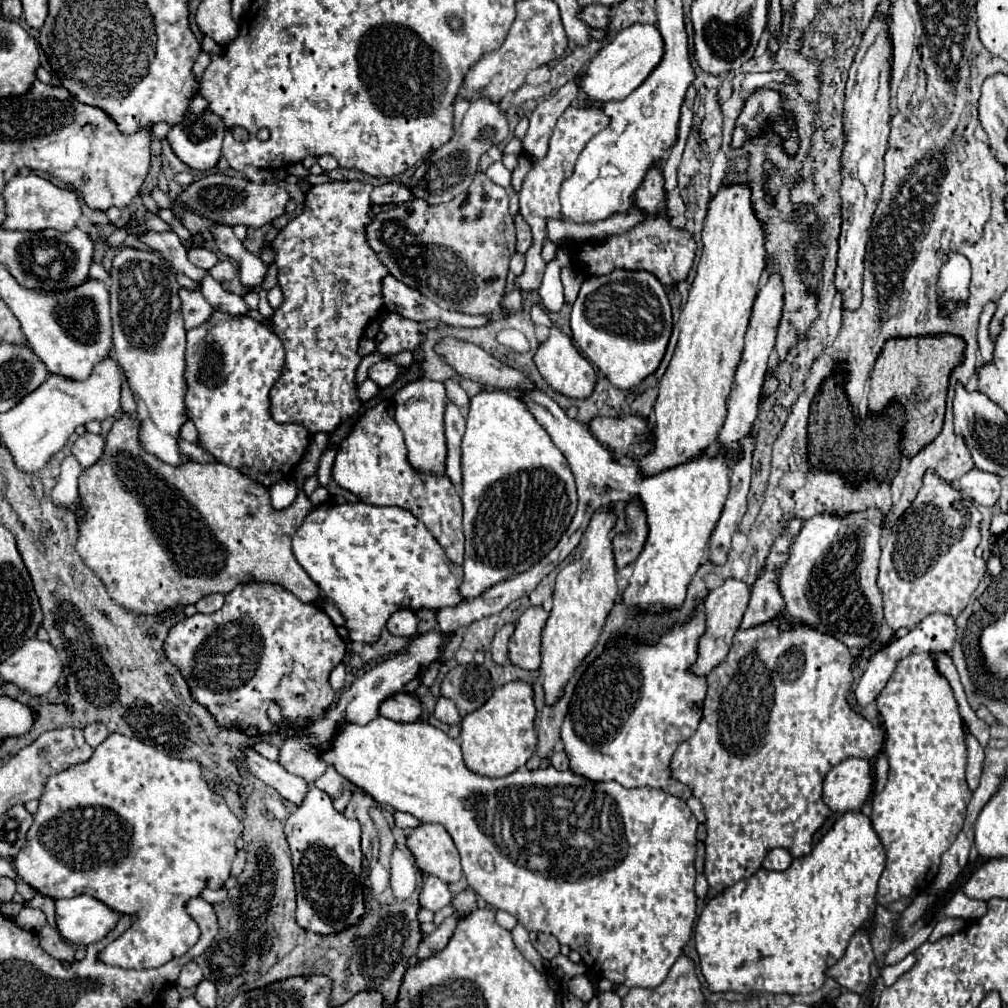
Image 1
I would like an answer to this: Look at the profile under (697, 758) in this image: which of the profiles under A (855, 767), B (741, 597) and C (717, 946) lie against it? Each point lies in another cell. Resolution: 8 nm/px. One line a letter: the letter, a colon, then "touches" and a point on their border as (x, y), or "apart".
A: touches (830, 770)
B: touches (726, 655)
C: touches (734, 883)

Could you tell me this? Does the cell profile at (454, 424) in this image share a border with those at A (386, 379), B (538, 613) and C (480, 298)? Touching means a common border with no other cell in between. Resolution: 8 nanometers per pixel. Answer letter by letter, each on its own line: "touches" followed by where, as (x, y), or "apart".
A: apart
B: apart
C: apart

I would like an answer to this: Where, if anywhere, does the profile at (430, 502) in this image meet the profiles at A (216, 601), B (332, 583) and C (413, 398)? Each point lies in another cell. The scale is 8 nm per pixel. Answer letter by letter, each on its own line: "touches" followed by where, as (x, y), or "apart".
A: apart
B: touches (420, 522)
C: touches (406, 447)

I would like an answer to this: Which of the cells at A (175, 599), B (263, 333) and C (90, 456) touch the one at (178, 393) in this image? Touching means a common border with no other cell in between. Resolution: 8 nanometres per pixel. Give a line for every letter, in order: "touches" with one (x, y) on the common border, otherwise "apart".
A: touches (150, 452)
B: touches (184, 376)
C: apart

